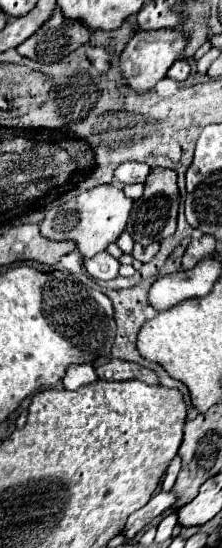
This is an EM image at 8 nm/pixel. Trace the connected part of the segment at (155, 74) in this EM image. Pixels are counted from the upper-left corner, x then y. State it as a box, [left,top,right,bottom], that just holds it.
[120,30,186,92]

